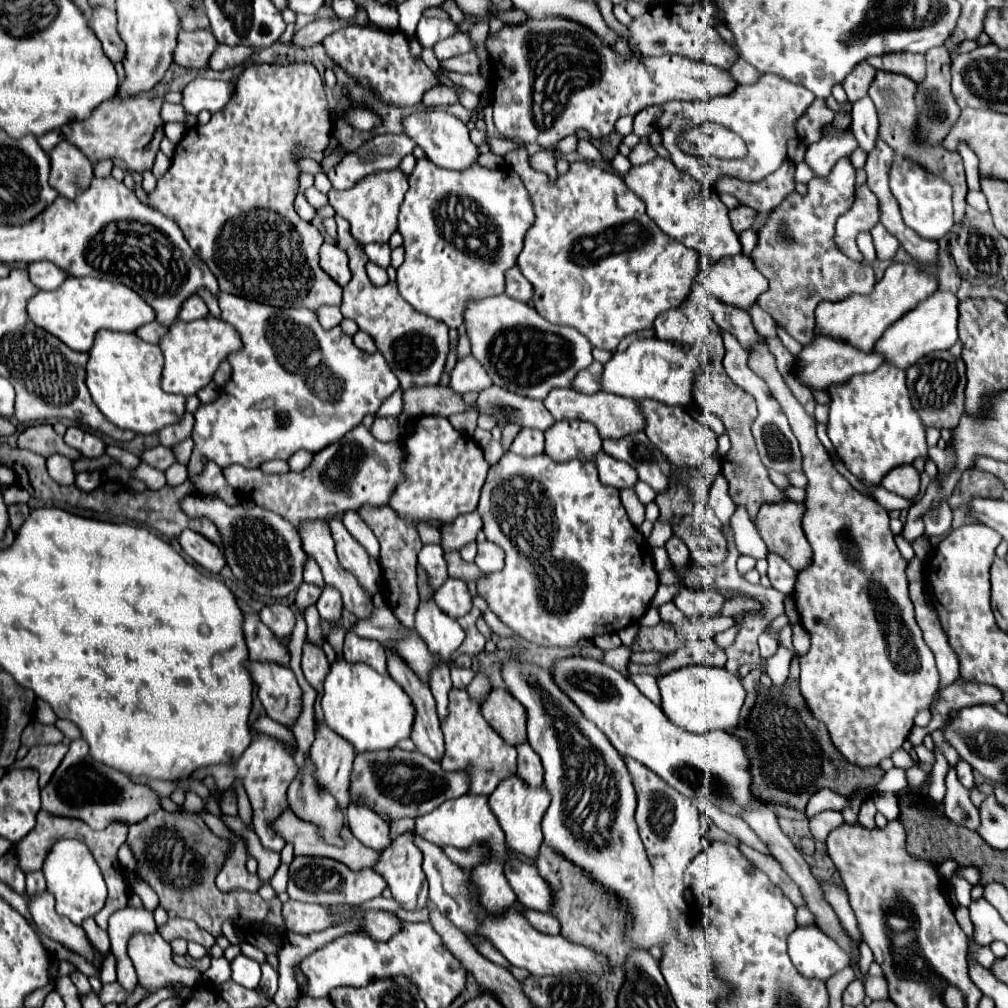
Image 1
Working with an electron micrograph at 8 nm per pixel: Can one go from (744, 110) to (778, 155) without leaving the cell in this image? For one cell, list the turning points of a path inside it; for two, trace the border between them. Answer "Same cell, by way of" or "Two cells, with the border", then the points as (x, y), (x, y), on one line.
Same cell, by way of (763, 131)

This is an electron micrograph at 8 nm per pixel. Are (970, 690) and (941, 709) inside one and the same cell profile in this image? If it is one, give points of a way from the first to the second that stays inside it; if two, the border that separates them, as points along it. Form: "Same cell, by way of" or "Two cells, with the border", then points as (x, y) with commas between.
Same cell, by way of (959, 688), (947, 704)

